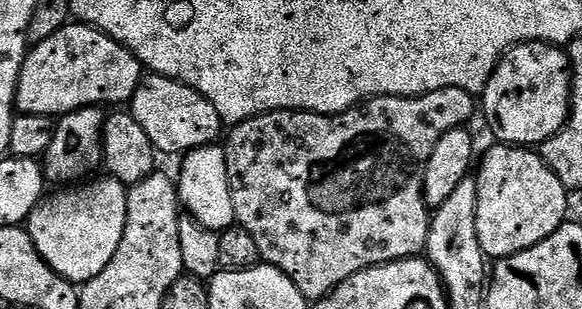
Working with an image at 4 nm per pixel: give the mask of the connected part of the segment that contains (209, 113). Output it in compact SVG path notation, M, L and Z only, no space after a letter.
M150 73L142 77L131 103L131 113L162 155L184 156L195 148L214 145L222 137L223 123L219 112L215 112L215 104L208 102L190 86L164 78L161 74Z

